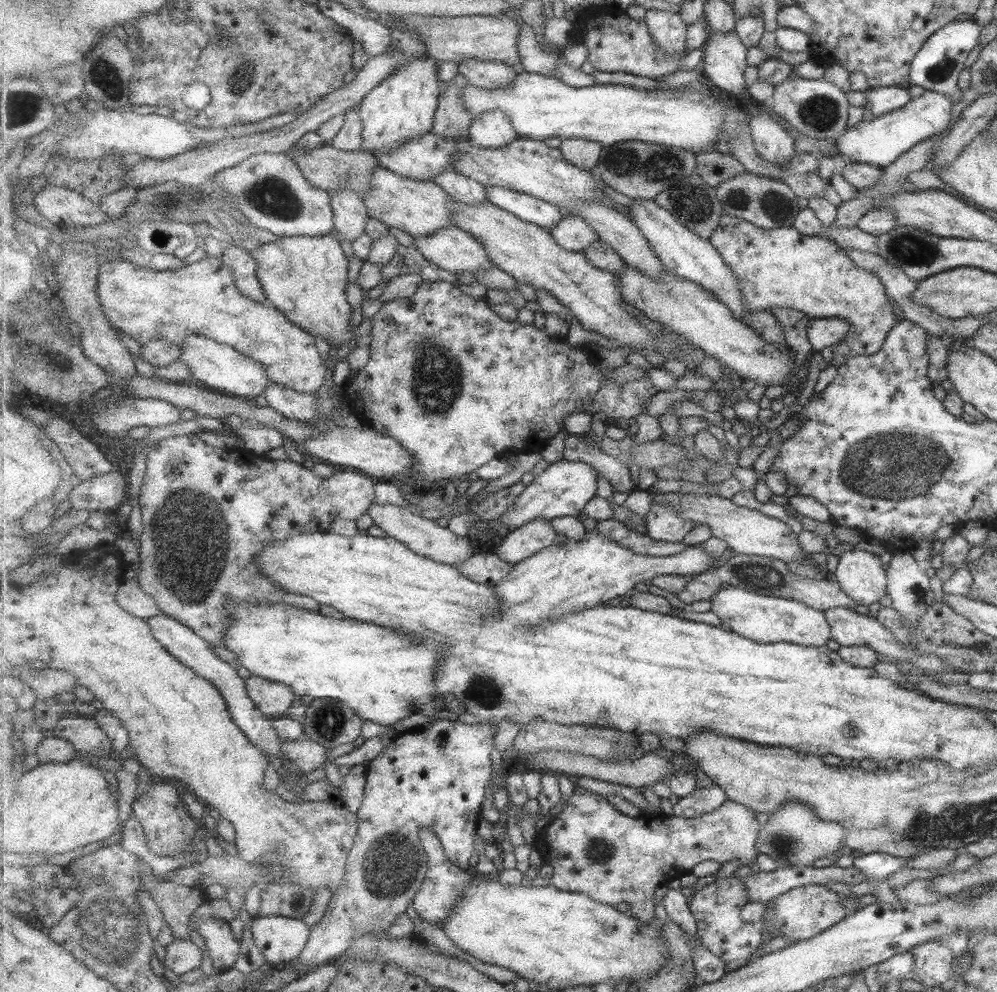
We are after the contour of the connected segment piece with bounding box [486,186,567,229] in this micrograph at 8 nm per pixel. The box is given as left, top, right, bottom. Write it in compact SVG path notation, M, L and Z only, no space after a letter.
M498 186L486 187L488 200L522 218L549 229L567 216L563 209L543 199Z

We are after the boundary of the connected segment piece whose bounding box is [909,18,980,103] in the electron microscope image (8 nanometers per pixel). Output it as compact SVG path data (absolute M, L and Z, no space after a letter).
M967 18L947 23L936 30L909 63L909 82L921 86L925 91L950 96L953 103L957 102L961 96L961 91L957 88L957 78L964 68L963 62L967 60L969 50L978 43L979 30L980 26Z

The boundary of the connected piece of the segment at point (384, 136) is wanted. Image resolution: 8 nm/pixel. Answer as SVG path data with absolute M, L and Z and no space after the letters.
M413 59L386 76L360 104L364 124L362 150L395 150L412 138L431 133L442 94L437 59Z

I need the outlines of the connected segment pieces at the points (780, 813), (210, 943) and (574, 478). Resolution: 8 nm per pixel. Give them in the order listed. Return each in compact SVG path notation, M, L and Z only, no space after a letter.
M785 801L771 814L771 820L762 826L756 846L758 852L768 855L778 868L785 865L812 867L814 860L845 852L844 837L844 828L837 826L837 822L823 822L803 802Z
M207 919L197 926L203 936L214 969L223 974L232 970L241 956L241 943L231 932L231 926L222 919Z
M562 458L551 464L527 486L516 504L502 516L502 521L513 532L536 518L546 518L552 521L554 518L566 516L577 517L583 512L583 508L597 497L597 488L599 488L597 478L599 478L599 472L593 465Z

